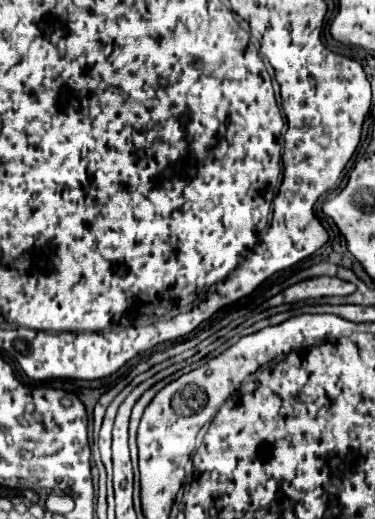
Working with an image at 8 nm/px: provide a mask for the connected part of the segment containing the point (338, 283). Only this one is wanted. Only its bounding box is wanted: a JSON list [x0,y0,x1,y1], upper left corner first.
[283,276,355,302]

